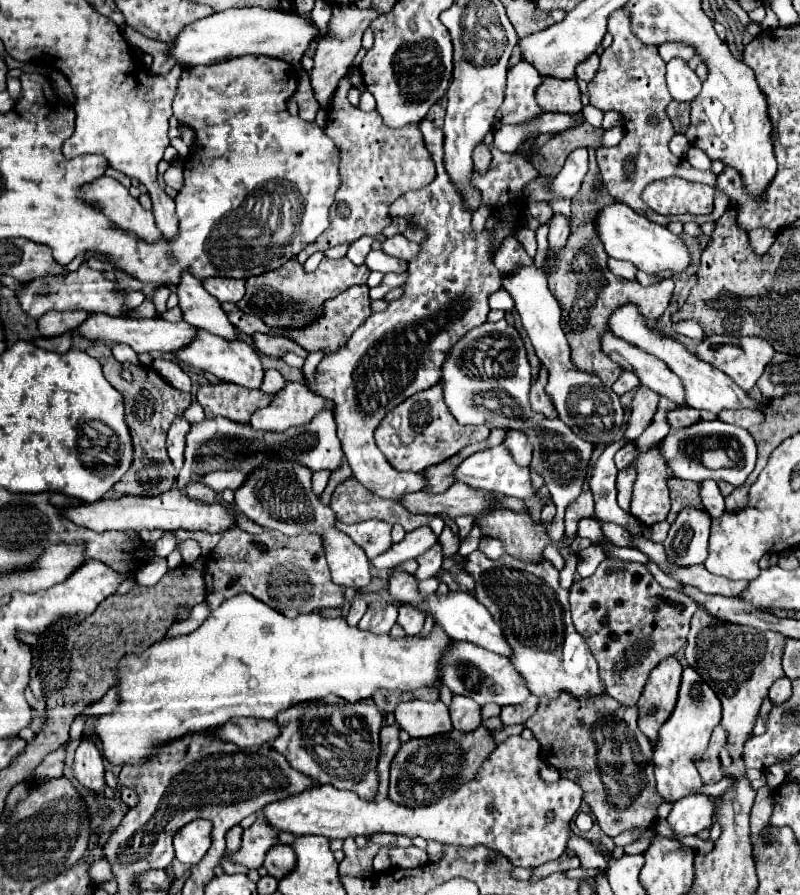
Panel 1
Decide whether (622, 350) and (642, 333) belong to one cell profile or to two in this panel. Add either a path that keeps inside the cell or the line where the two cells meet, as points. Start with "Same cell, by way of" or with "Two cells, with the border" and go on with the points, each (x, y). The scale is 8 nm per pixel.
Two cells, with the border (609, 330), (614, 335), (628, 341), (628, 343), (639, 347), (642, 351), (646, 351), (646, 353), (657, 357), (660, 361), (664, 361), (667, 365)

